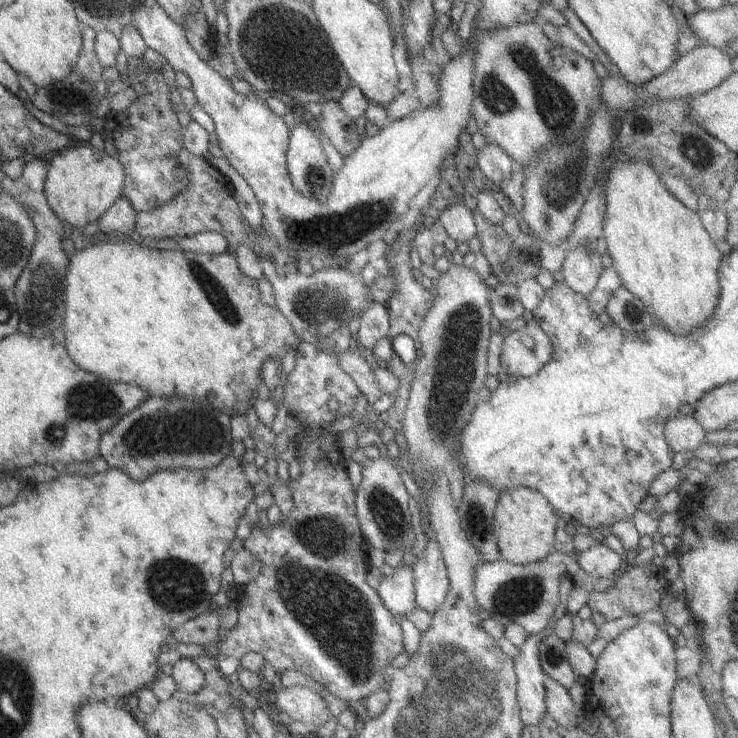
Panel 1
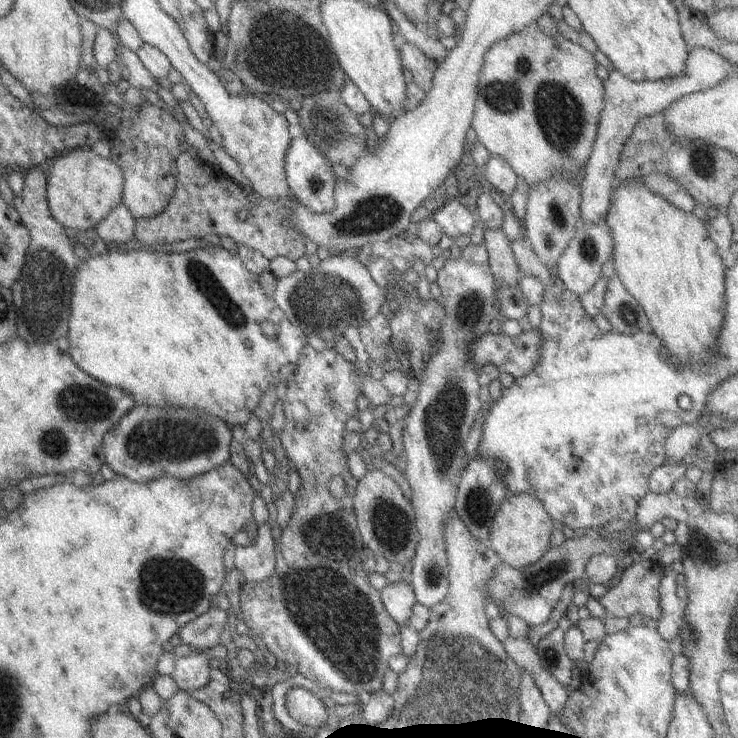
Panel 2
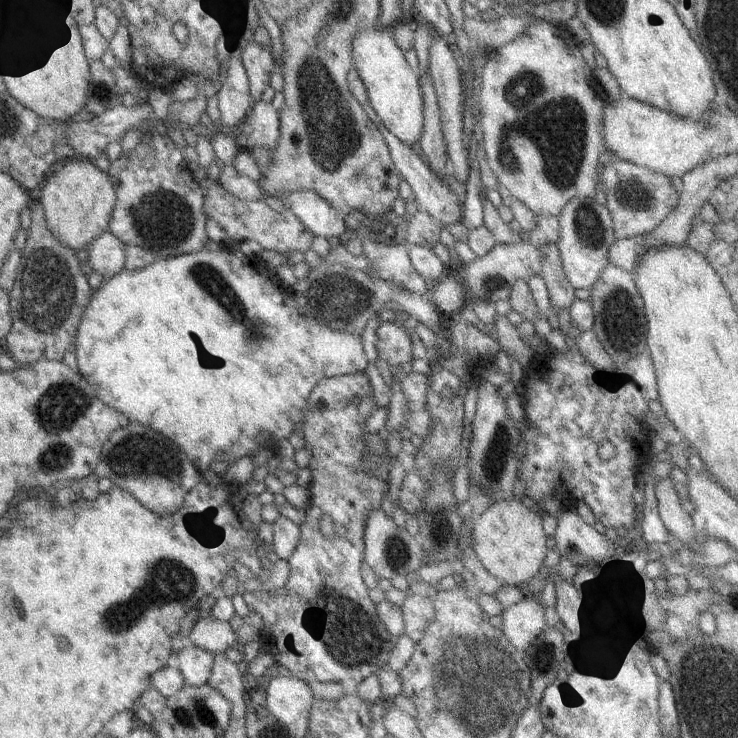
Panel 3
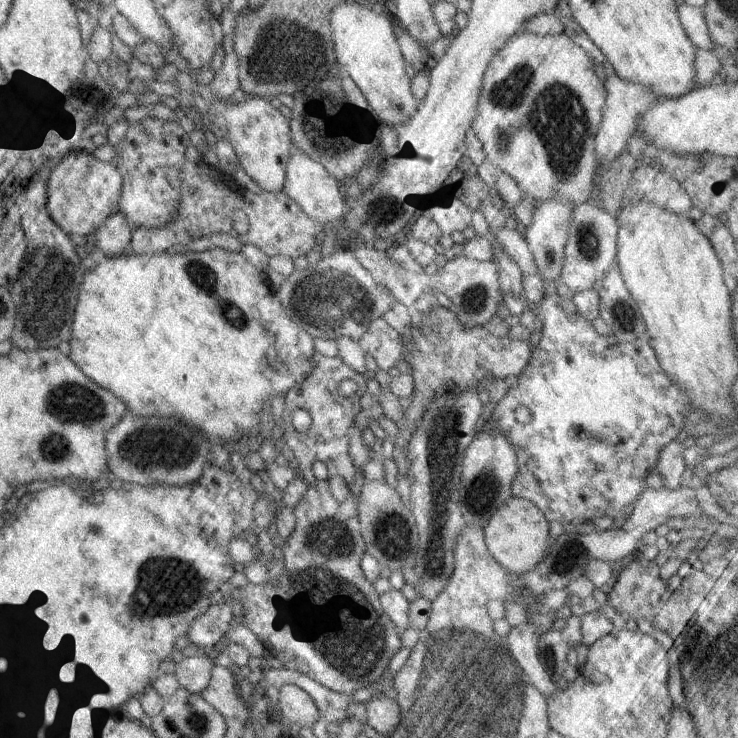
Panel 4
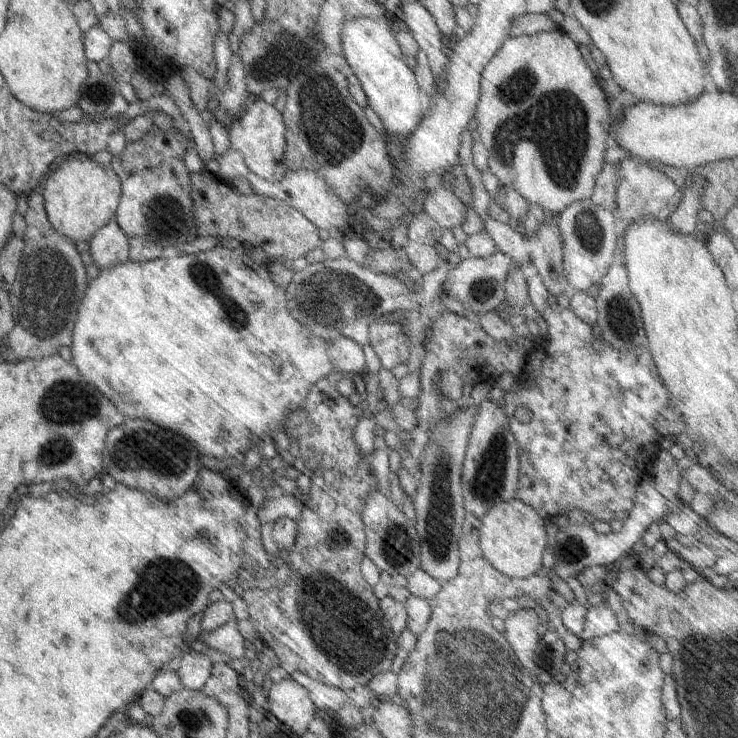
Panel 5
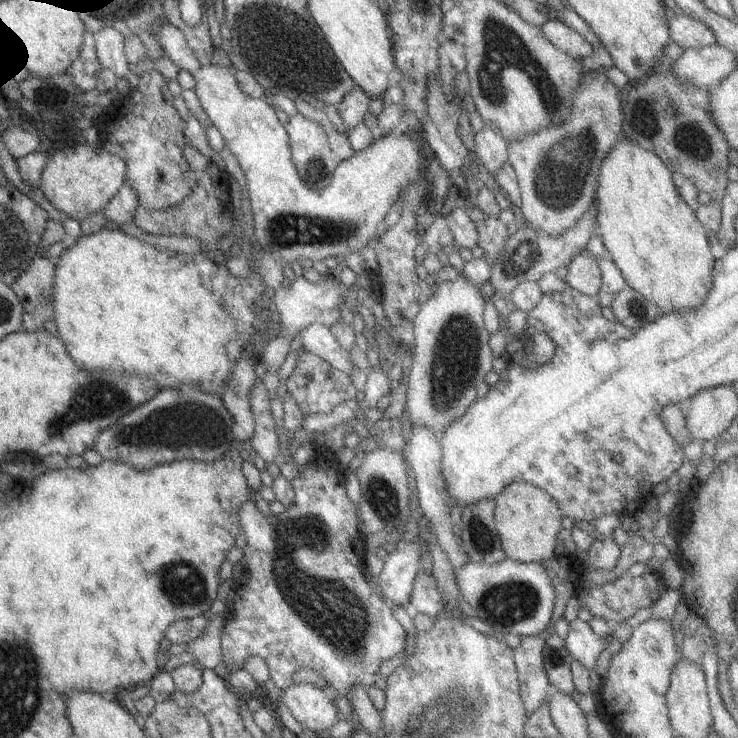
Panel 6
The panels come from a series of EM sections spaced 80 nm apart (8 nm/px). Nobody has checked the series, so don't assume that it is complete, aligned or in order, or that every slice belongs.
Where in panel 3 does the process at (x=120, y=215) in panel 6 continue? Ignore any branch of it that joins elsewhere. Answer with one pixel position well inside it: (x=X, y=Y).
(x=106, y=255)

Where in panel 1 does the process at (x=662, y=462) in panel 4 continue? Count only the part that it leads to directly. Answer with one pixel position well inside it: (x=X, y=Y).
(x=682, y=433)

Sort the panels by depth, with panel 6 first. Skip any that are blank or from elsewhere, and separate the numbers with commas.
6, 1, 2, 4, 5, 3

